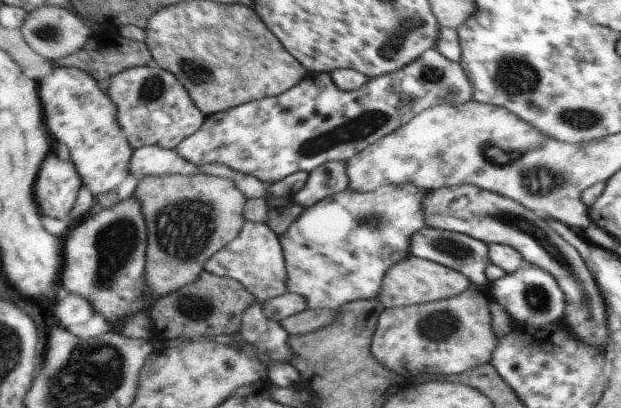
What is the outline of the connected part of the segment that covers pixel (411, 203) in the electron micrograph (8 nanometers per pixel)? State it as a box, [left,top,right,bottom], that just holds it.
[278,184,430,310]

